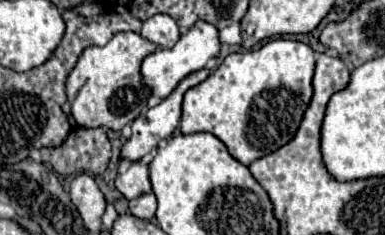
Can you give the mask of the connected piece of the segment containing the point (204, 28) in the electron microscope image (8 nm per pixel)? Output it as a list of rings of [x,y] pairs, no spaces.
[[[197,21],[187,33],[183,33],[179,37],[179,41],[171,47],[171,49],[163,49],[159,47],[155,53],[147,55],[143,65],[141,65],[141,75],[145,79],[145,83],[151,87],[153,95],[157,97],[167,97],[175,91],[175,87],[179,85],[179,81],[183,81],[183,77],[205,69],[207,63],[219,55],[219,29],[207,21]]]

